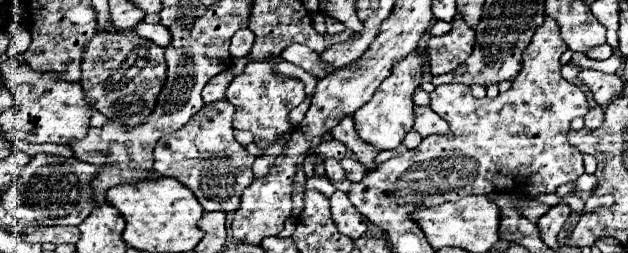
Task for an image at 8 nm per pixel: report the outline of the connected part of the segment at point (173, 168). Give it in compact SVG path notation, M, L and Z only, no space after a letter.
M218 100L204 106L192 120L160 140L154 150L154 170L160 176L176 178L180 184L190 188L204 210L224 210L234 212L240 206L240 194L252 184L252 164L254 156L236 142L232 128L234 106L228 100Z

